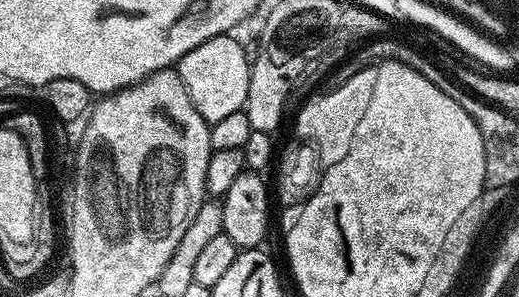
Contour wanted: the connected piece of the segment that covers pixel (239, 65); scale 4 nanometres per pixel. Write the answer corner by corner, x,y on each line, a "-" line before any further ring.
230,34
208,38
208,42
196,46
196,50
188,50
188,54
178,61
176,71
188,90
188,98
192,98
196,110
207,124
215,124
220,122
220,118
245,109
250,65
244,58
242,42
234,40

